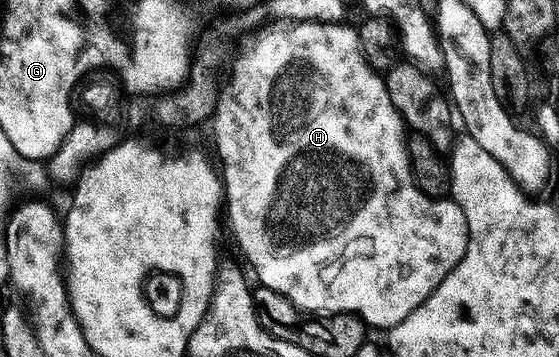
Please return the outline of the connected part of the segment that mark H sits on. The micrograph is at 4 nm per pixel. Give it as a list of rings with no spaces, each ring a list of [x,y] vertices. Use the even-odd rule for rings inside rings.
[[[272,20],[270,23],[263,25],[251,38],[253,38],[251,46],[248,49],[241,50],[236,55],[235,62],[231,65],[231,85],[223,85],[218,90],[215,112],[209,120],[211,133],[215,136],[215,149],[219,152],[220,162],[218,161],[218,164],[221,166],[226,224],[227,221],[231,224],[231,233],[235,236],[235,241],[239,244],[240,251],[247,256],[247,261],[251,264],[251,269],[255,272],[256,279],[260,281],[258,284],[262,288],[273,291],[278,297],[283,298],[290,308],[292,305],[293,308],[300,309],[303,313],[316,313],[319,319],[326,319],[338,313],[347,313],[358,317],[364,326],[371,328],[372,325],[375,329],[390,331],[397,323],[401,323],[401,319],[405,319],[417,307],[421,307],[421,303],[425,303],[425,299],[429,299],[431,292],[439,286],[441,279],[445,279],[445,275],[449,275],[449,271],[453,271],[453,267],[457,267],[457,263],[461,263],[461,259],[465,255],[467,236],[469,235],[469,227],[465,223],[465,215],[461,211],[461,207],[457,207],[455,201],[429,197],[427,194],[421,192],[418,185],[415,184],[415,175],[411,172],[411,158],[407,155],[403,118],[399,116],[398,111],[393,107],[393,99],[389,99],[386,80],[368,64],[367,56],[364,55],[363,48],[359,45],[358,32],[354,28],[350,29],[347,23],[327,24],[317,21]]]

